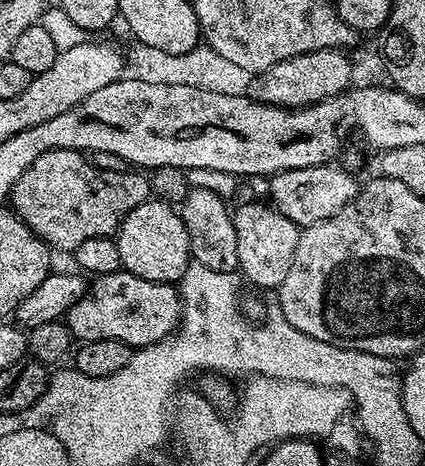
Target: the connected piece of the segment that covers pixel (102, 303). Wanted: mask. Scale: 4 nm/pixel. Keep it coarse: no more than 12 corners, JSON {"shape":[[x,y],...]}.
{"shape":[[125,269],[66,315],[73,339],[149,346],[180,324],[180,292]]}

